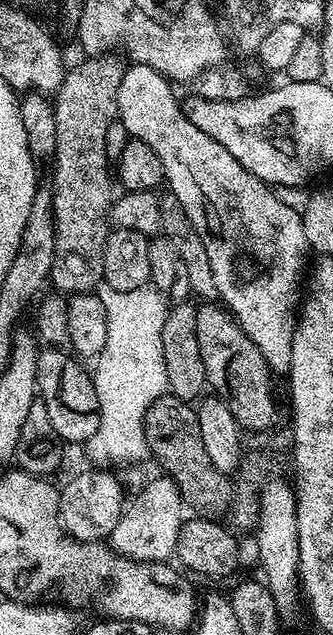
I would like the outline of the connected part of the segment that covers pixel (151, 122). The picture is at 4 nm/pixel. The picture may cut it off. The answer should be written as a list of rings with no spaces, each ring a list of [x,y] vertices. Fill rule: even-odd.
[[[148,68],[128,69],[123,76],[123,85],[119,87],[117,92],[117,108],[121,112],[121,120],[125,124],[128,135],[138,136],[141,140],[145,140],[149,144],[149,148],[153,148],[153,152],[157,152],[157,156],[162,157],[161,168],[169,193],[177,196],[177,200],[181,200],[181,208],[185,208],[185,216],[189,216],[193,228],[197,228],[201,240],[205,240],[205,252],[209,252],[209,264],[213,267],[213,284],[217,284],[217,292],[219,293],[218,301],[230,310],[235,322],[245,332],[245,336],[249,336],[249,340],[253,340],[253,344],[257,344],[257,349],[261,351],[261,356],[265,356],[265,364],[269,364],[272,375],[290,375],[291,361],[293,360],[293,336],[295,335],[295,323],[297,321],[297,303],[301,298],[299,277],[302,274],[304,277],[305,267],[308,265],[307,254],[309,255],[307,237],[303,227],[303,215],[298,209],[294,210],[289,203],[282,202],[275,195],[278,193],[266,182],[263,182],[257,176],[246,173],[243,166],[237,164],[237,160],[233,160],[233,155],[225,152],[225,148],[221,148],[221,144],[212,142],[209,136],[205,136],[205,132],[201,132],[201,128],[197,128],[193,124],[193,120],[189,120],[185,116],[180,99],[175,99],[175,94],[171,91],[171,88],[173,88],[172,83],[161,71]]]

